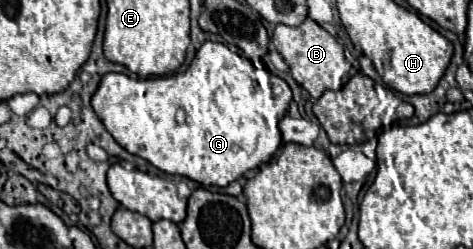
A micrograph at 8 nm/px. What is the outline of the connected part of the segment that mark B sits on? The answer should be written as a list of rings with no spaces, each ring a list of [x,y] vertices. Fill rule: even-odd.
[[[306,19],[302,25],[298,27],[288,27],[288,25],[276,25],[274,35],[272,35],[272,43],[276,45],[278,53],[284,57],[284,61],[290,67],[290,75],[314,97],[318,99],[324,91],[338,91],[338,83],[340,87],[350,79],[348,71],[350,71],[350,63],[344,57],[342,47],[338,45],[338,41],[326,31],[322,29],[314,19]]]

